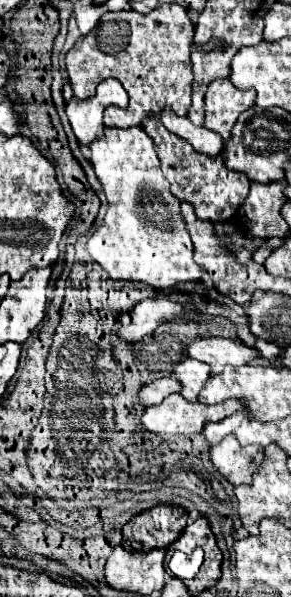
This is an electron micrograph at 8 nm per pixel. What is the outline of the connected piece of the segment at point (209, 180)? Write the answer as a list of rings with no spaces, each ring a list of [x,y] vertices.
[[[147,118],[147,122],[143,122],[143,130],[153,138],[157,146],[157,156],[161,160],[163,174],[169,180],[171,194],[179,200],[191,202],[197,218],[209,222],[227,222],[237,214],[251,188],[251,180],[245,172],[229,170],[223,162],[223,156],[199,154],[193,150],[193,146],[187,146],[187,142],[167,132],[161,122],[155,122],[155,118]]]

